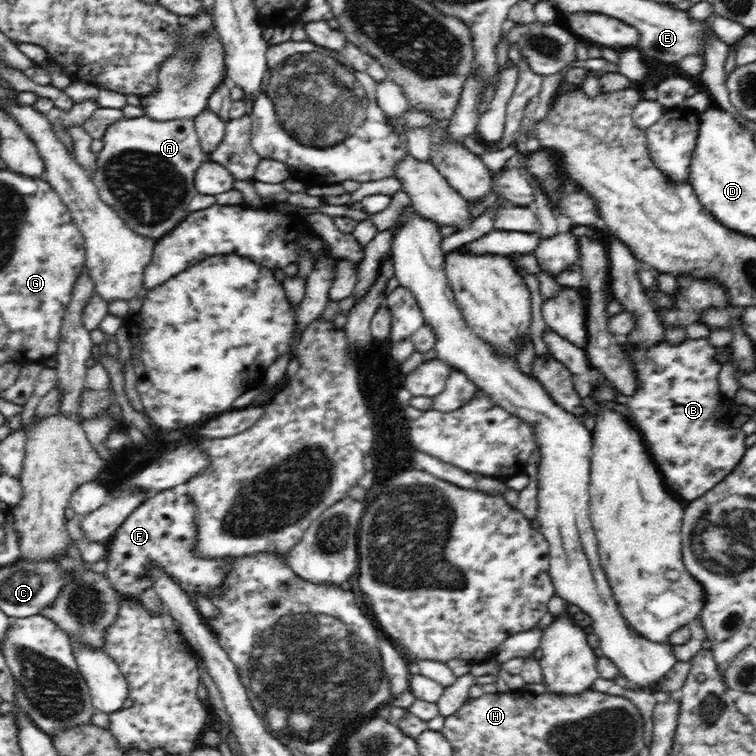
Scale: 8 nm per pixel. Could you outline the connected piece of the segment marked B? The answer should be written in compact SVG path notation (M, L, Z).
M687 339L679 345L670 345L665 340L640 348L639 346L625 346L624 350L630 355L634 373L636 373L636 392L634 396L628 396L627 408L632 414L629 421L638 429L642 440L653 462L662 473L665 484L670 491L680 498L682 502L690 502L712 490L716 484L720 484L734 468L741 464L742 456L746 454L744 431L740 428L724 427L724 423L730 423L730 419L717 418L717 412L721 406L730 404L731 398L721 393L718 374L722 364L714 357L717 354L730 353L729 347L716 348L706 339Z

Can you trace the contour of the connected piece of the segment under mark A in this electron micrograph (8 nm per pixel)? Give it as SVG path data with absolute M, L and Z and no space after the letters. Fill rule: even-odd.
M146 115L134 118L124 117L109 124L101 140L103 148L96 153L97 163L91 172L91 180L97 186L102 203L112 207L130 231L157 240L166 233L170 233L187 218L190 214L188 206L199 194L194 185L196 171L209 160L201 149L194 121L187 118L152 120Z

